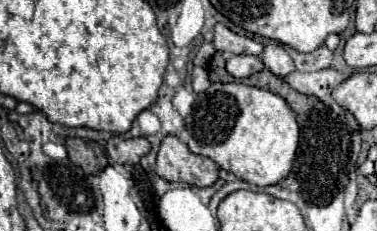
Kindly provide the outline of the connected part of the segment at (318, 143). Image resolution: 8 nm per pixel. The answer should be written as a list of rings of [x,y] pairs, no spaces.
[[[268,69],[254,73],[252,77],[244,79],[242,83],[254,85],[260,89],[268,89],[280,97],[286,99],[286,103],[296,113],[298,125],[300,125],[300,145],[296,151],[296,163],[294,163],[294,175],[300,181],[300,193],[308,203],[324,205],[330,203],[330,199],[346,185],[348,177],[348,155],[350,155],[350,133],[346,123],[338,121],[338,117],[332,117],[328,107],[316,99],[302,93],[296,93],[282,77],[276,77]]]

